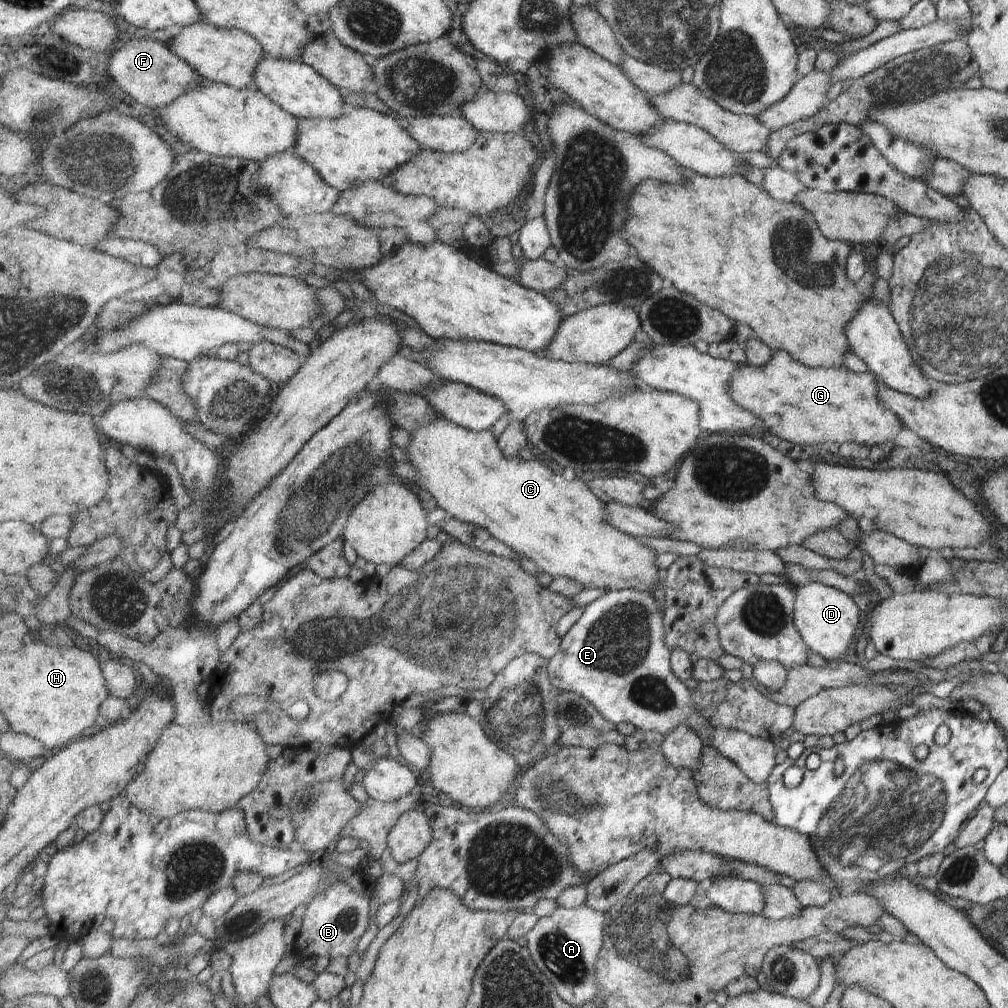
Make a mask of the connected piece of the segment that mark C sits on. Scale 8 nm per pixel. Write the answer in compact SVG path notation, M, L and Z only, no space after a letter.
M440 416L423 426L423 428L417 428L410 432L411 443L406 447L407 454L409 454L408 464L413 464L413 468L417 468L417 480L414 484L417 484L419 488L430 493L436 501L436 504L441 509L444 509L450 517L454 517L456 520L461 521L466 524L477 524L481 528L485 528L490 534L493 534L494 538L501 540L501 542L506 543L507 546L513 548L519 555L534 562L540 572L549 574L549 576L555 578L557 576L565 577L568 580L578 583L581 588L588 589L602 589L606 590L607 593L615 592L619 590L639 590L645 592L645 594L653 594L654 588L664 581L661 577L661 570L657 568L657 552L654 549L643 545L638 542L637 539L624 531L621 531L619 527L613 526L609 522L609 506L604 502L601 502L591 490L590 486L587 486L585 482L581 480L566 480L566 477L562 474L555 474L552 472L548 466L539 460L522 460L521 458L509 458L500 450L498 440L493 436L492 430L483 430L483 432L473 432L469 428L463 428L451 420L445 419Z

